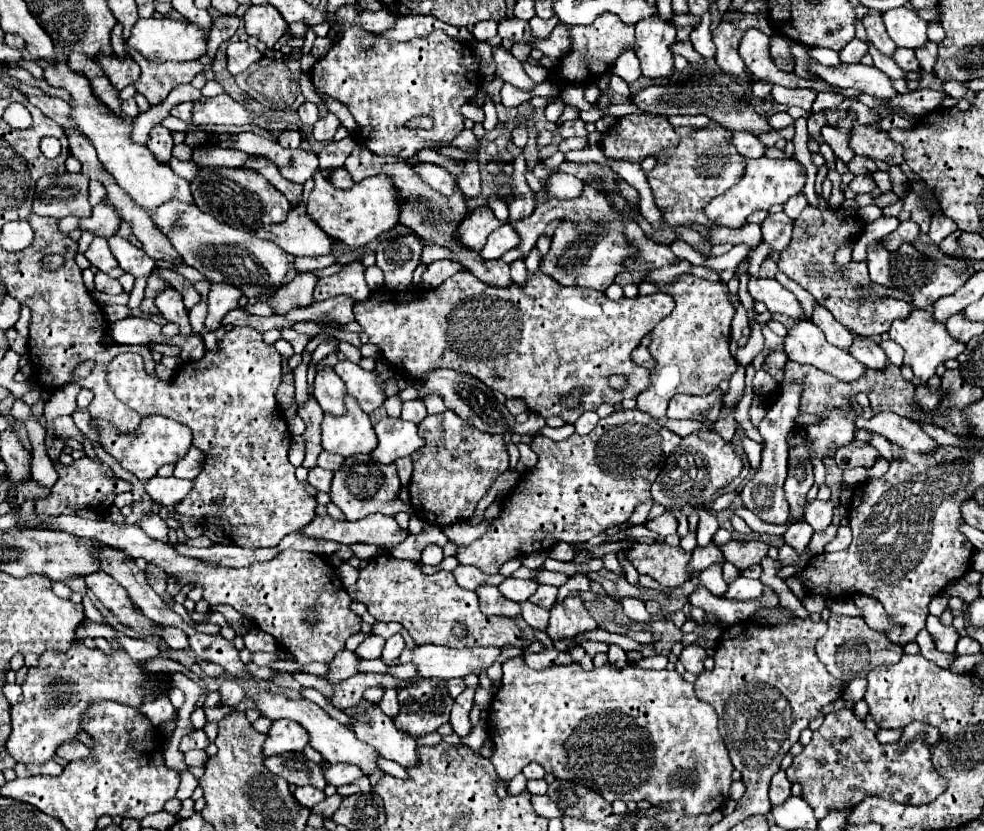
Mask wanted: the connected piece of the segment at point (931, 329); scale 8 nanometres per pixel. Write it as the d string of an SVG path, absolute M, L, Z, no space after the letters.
M931 307L923 309L923 311L913 311L907 319L903 321L893 321L891 329L889 329L889 339L895 341L897 345L903 347L905 357L903 357L903 365L909 365L915 373L915 377L921 379L921 385L925 385L937 371L939 365L943 365L947 359L955 359L965 345L955 341L943 323L935 323L931 319Z

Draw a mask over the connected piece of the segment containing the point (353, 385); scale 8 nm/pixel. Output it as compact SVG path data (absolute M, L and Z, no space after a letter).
M339 361L333 367L333 371L343 379L349 395L357 399L357 403L365 413L371 413L373 409L381 407L385 395L379 383L389 379L389 369L381 369L381 373L379 371L371 373L351 361Z

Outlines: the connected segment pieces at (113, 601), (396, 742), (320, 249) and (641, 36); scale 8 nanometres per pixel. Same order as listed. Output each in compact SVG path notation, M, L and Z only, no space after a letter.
M97 571L93 575L87 575L85 583L99 597L99 601L119 617L119 621L123 625L139 631L141 635L150 634L150 619L147 619L142 613L134 612L135 605L127 592L111 575Z
M371 707L361 715L353 715L355 735L373 745L385 759L397 761L403 767L415 767L419 761L417 743L411 735L399 731L393 721L381 713L379 707Z
M311 177L303 185L301 205L293 207L289 217L283 223L261 227L255 235L261 239L275 241L283 251L293 257L319 257L331 255L331 239L309 219L306 212L308 197L313 190L314 179Z
M659 17L641 19L635 25L637 37L637 57L641 61L643 77L663 79L673 75L673 53L671 45L675 41L675 27Z

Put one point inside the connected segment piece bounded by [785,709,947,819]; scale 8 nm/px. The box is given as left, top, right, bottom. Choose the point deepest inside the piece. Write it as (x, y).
(844, 763)

